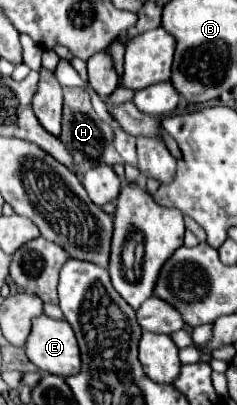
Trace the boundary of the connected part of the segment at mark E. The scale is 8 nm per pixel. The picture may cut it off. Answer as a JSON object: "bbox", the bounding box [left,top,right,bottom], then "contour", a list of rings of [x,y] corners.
{"bbox":[26,315,82,377],"contour":[[[40,315],[32,321],[32,333],[26,341],[28,359],[42,371],[58,377],[78,375],[82,361],[74,331],[68,321],[56,321]]]}

